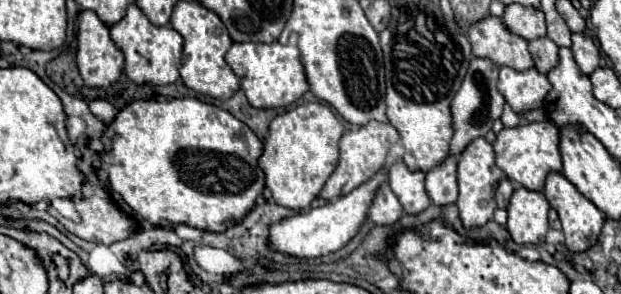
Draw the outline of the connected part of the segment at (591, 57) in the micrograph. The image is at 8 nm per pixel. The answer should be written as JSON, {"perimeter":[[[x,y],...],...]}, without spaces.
{"perimeter":[[[573,33],[571,51],[583,75],[591,75],[599,67],[599,49],[595,47],[593,39],[583,33]]]}

